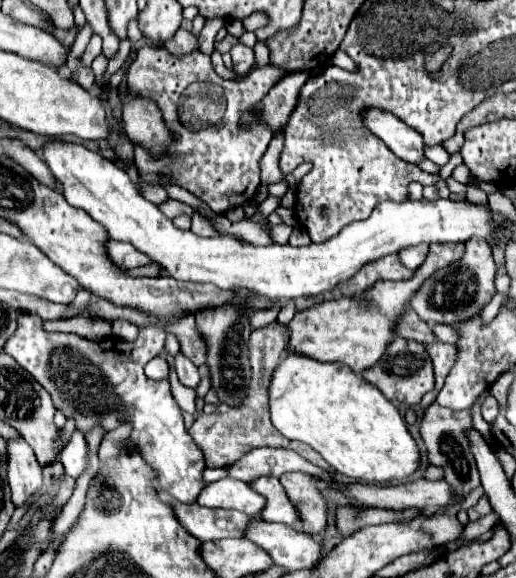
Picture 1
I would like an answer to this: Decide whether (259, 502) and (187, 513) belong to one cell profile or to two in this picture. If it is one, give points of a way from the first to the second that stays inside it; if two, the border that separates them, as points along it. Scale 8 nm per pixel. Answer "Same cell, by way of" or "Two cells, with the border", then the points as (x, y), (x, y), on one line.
Two cells, with the border (197, 503), (200, 506), (210, 508), (239, 510), (240, 512), (245, 512), (248, 516), (251, 516), (252, 518)

